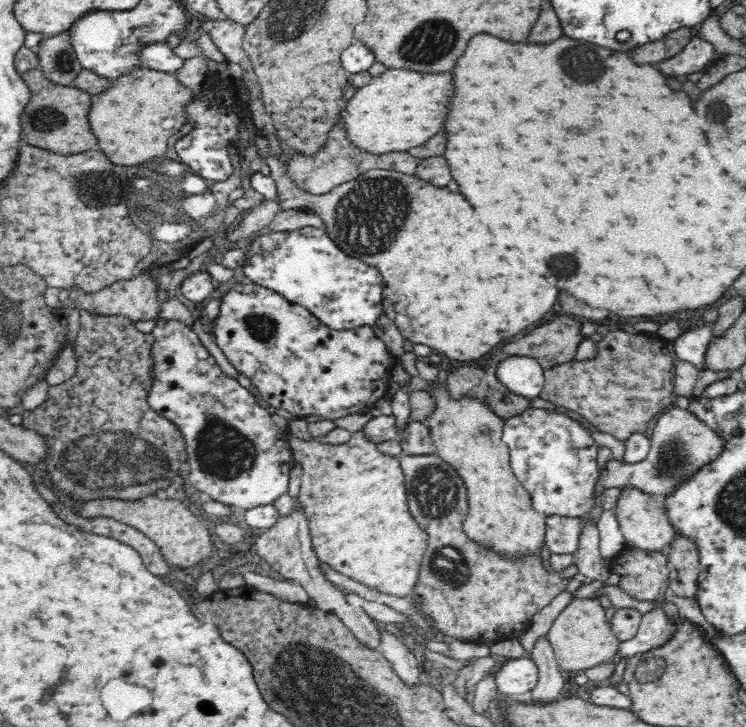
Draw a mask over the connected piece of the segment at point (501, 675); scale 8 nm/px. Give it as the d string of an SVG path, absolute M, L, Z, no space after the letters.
M525 656L502 664L495 676L495 687L512 698L527 698L538 679L536 663Z

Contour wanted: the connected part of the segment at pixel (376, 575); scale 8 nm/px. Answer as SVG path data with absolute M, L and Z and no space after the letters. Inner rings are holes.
M363 429L353 430L344 444L322 444L318 439L287 437L293 457L302 465L303 475L297 506L306 515L316 557L334 570L384 594L409 598L418 580L428 534L416 524L408 510L408 496L400 457L384 454L366 439Z

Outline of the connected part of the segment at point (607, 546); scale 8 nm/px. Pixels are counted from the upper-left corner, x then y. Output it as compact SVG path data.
M604 510L597 520L599 547L602 559L611 562L624 548L629 546L624 538L614 510Z

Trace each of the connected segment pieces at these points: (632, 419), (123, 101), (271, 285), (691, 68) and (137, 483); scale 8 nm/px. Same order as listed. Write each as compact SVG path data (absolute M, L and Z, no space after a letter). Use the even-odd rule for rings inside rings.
M607 330L603 331L602 338L600 342L596 342L598 353L593 360L568 361L545 369L545 385L539 397L555 403L556 406L564 406L571 415L582 417L590 428L607 432L625 442L632 433L644 433L655 415L674 404L672 356L666 346L667 342L658 336L631 336L623 330Z
M134 67L129 70L128 74L120 76L111 81L110 88L104 90L97 95L92 95L92 108L88 112L88 122L92 133L96 135L96 139L100 140L100 150L106 152L106 156L114 162L114 164L122 164L122 166L136 166L142 164L150 158L162 156L168 150L168 138L172 134L179 134L182 126L188 121L188 113L186 113L186 104L192 102L194 93L185 85L182 85L175 74L168 72L158 72L142 67ZM168 122L174 122L176 126L170 126Z
M304 227L291 231L270 231L255 238L250 249L244 254L244 274L254 284L262 285L281 296L290 303L306 308L315 318L332 330L359 331L362 326L374 326L383 314L383 278L380 271L373 266L348 256L329 234L318 227Z
M695 33L690 42L676 56L662 62L660 68L668 76L687 76L692 72L706 70L717 56L714 45Z
M79 310L79 330L75 338L74 348L76 357L76 371L75 373L63 383L56 386L50 386L46 400L38 406L38 408L28 411L24 410L21 414L23 417L22 427L34 429L38 433L42 433L46 437L48 443L48 454L44 461L46 463L46 471L52 478L50 478L49 485L52 488L57 488L60 492L68 494L68 496L76 499L87 501L95 498L108 497L112 499L124 499L138 501L144 497L152 496L158 493L158 490L164 490L167 486L172 484L172 478L178 474L182 462L188 458L186 453L186 443L184 442L184 435L180 429L176 427L170 420L163 418L157 414L152 407L148 406L146 398L148 392L152 388L152 380L154 380L154 357L153 345L155 344L155 336L151 333L144 333L137 330L124 330L124 318L122 316L97 316L91 314L86 310Z

